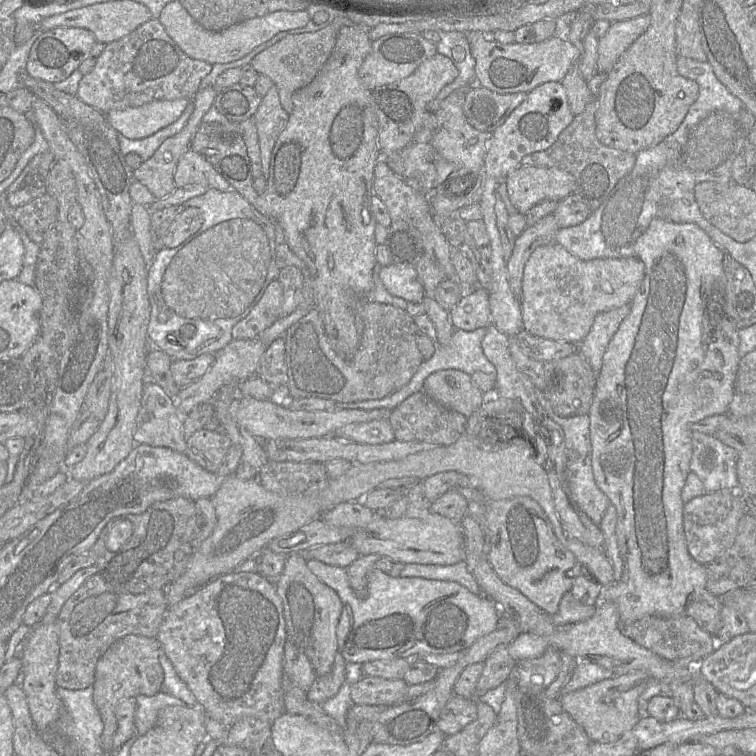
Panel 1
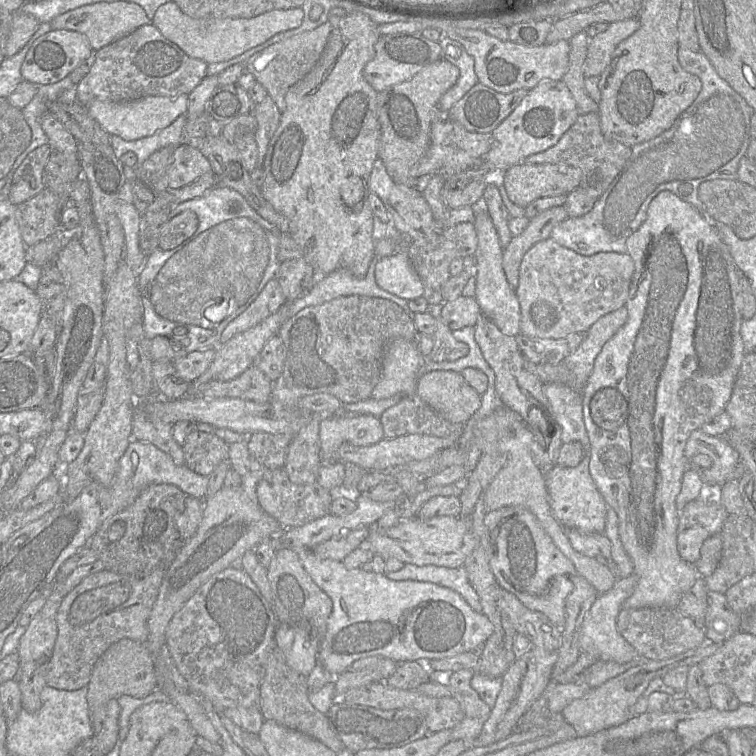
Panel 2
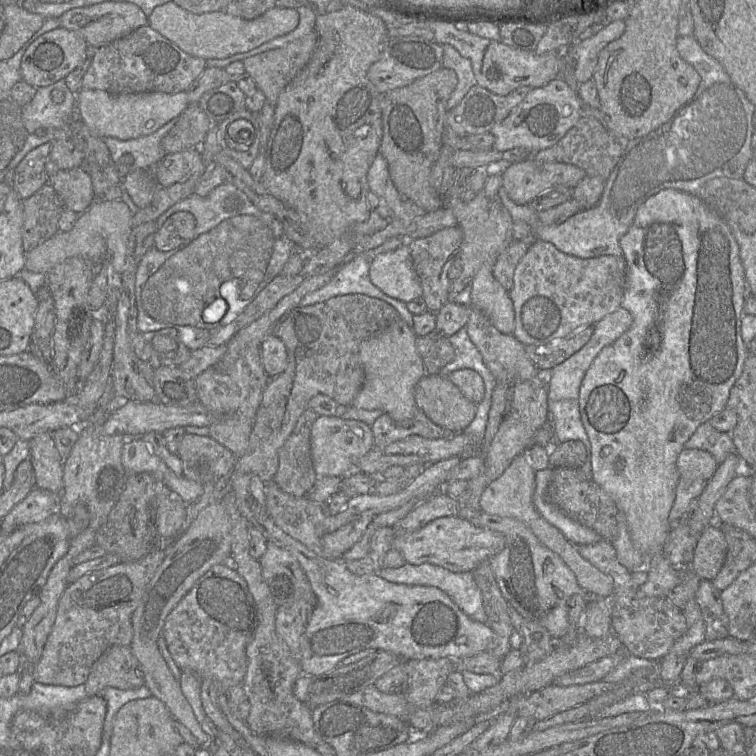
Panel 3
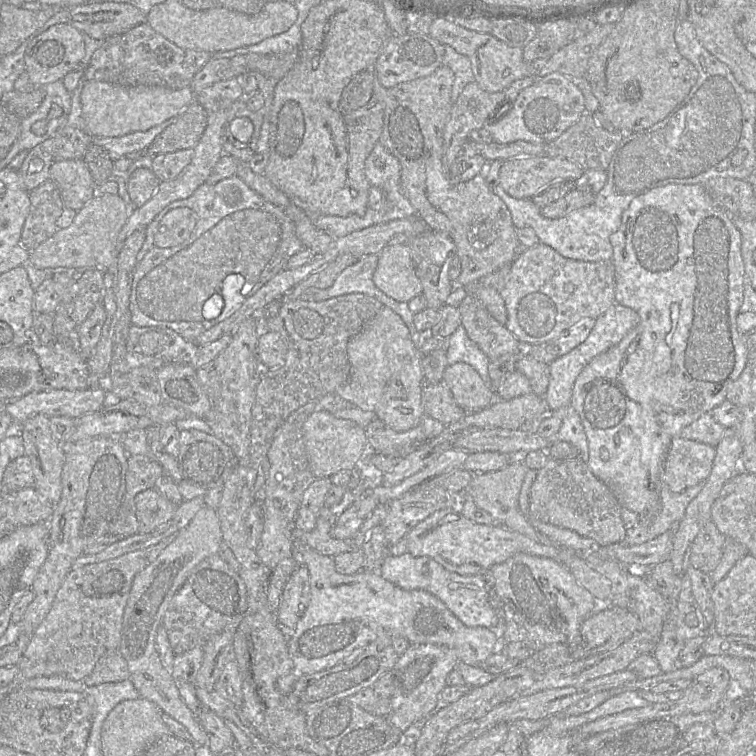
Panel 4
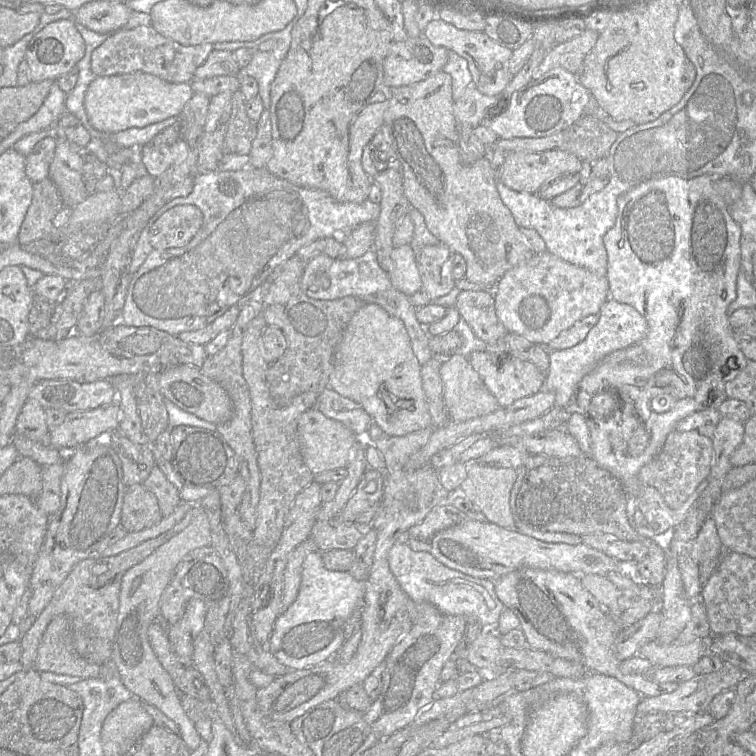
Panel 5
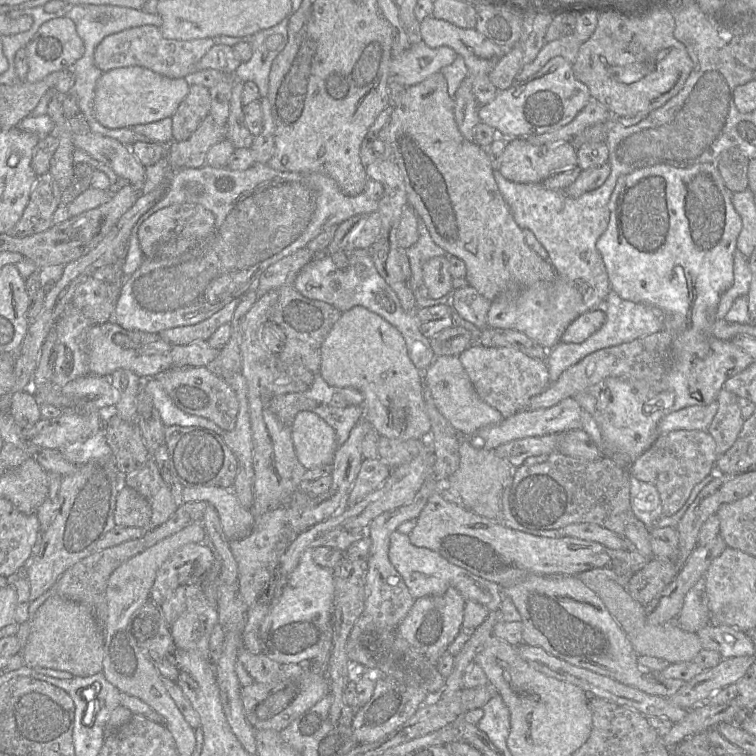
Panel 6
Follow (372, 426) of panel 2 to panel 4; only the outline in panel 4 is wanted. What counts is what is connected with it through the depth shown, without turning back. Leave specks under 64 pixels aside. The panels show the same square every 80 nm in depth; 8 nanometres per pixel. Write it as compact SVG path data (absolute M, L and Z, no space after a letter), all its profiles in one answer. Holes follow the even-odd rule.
M328 411L313 412L303 427L304 443L310 467L316 478L330 477L341 470L360 466L361 459L369 452L365 428L351 420L335 417Z

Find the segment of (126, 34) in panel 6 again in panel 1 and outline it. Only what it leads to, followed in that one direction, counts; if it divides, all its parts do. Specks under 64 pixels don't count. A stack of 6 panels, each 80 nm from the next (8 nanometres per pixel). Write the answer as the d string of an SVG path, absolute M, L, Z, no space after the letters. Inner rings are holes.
M152 18L123 38L106 44L93 69L80 80L77 97L104 114L141 106L154 100L187 98L191 101L212 66L187 56L170 38L159 19Z

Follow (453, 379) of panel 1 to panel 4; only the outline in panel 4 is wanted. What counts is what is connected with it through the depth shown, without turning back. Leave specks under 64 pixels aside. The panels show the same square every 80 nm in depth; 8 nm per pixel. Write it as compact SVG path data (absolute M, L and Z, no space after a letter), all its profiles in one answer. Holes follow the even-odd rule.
M424 380L422 403L425 414L444 425L454 423L466 415L465 411L457 405L450 389L443 381L428 383Z

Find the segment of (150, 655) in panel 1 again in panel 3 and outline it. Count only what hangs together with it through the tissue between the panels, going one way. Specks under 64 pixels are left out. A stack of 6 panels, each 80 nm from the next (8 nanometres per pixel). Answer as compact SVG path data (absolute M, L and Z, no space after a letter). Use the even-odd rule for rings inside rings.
M113 645L94 664L85 683L88 696L108 688L136 689L145 685L141 664L130 646Z

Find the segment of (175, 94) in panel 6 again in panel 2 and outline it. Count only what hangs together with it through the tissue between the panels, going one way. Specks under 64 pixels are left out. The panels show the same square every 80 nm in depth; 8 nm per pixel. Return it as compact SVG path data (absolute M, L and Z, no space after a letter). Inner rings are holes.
M187 94L177 97L146 96L129 102L105 102L94 100L84 105L90 116L110 135L117 135L126 141L152 136L174 122L180 115L187 114L189 98Z

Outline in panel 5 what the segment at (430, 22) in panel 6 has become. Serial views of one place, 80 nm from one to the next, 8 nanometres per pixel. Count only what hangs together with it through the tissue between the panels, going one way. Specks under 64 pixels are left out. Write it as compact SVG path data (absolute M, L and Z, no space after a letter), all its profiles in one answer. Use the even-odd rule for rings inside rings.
M434 18L427 24L423 34L434 46L445 47L466 59L472 82L482 94L500 95L512 79L508 70L508 62L513 50L493 41L484 31L461 30L441 19Z

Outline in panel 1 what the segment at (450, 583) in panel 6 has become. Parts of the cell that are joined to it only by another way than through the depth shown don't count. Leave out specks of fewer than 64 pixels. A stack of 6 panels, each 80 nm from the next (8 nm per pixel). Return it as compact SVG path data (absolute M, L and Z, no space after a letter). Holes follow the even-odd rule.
M465 560L452 565L408 563L405 564L399 576L457 582L471 593L481 594L479 584L474 575L467 569Z

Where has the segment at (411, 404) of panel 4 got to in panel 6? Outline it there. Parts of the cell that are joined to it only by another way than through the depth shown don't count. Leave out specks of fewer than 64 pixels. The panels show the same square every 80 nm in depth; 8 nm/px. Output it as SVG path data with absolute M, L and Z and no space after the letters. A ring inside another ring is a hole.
M355 306L350 310L342 313L339 320L334 324L321 346L321 365L320 374L323 379L331 386L350 387L359 390L363 395L364 417L370 422L371 429L376 436L384 436L389 439L409 440L409 439L426 439L431 431L431 422L427 414L423 396L423 372L419 371L409 358L405 340L399 330L383 319L378 314L368 310L363 306Z

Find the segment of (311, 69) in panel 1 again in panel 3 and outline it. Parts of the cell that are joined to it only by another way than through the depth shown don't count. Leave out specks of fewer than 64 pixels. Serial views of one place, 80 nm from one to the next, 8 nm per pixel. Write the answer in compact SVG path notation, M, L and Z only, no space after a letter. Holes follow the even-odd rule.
M317 33L243 60L245 72L256 83L266 101L276 105L280 92L309 62L317 43Z

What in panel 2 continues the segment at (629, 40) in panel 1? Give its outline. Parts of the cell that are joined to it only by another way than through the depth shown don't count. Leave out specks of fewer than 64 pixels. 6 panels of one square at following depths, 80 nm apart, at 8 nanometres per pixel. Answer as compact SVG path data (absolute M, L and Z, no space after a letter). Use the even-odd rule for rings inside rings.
M638 18L610 23L608 28L589 40L583 64L585 77L600 76L612 60L616 47L640 27Z

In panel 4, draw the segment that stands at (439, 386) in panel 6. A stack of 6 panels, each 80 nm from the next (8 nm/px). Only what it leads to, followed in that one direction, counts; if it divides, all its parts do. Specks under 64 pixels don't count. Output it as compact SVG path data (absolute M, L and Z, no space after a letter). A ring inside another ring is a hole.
M458 362L447 366L443 373L443 382L466 414L480 412L496 401L492 387L487 386L469 364Z

